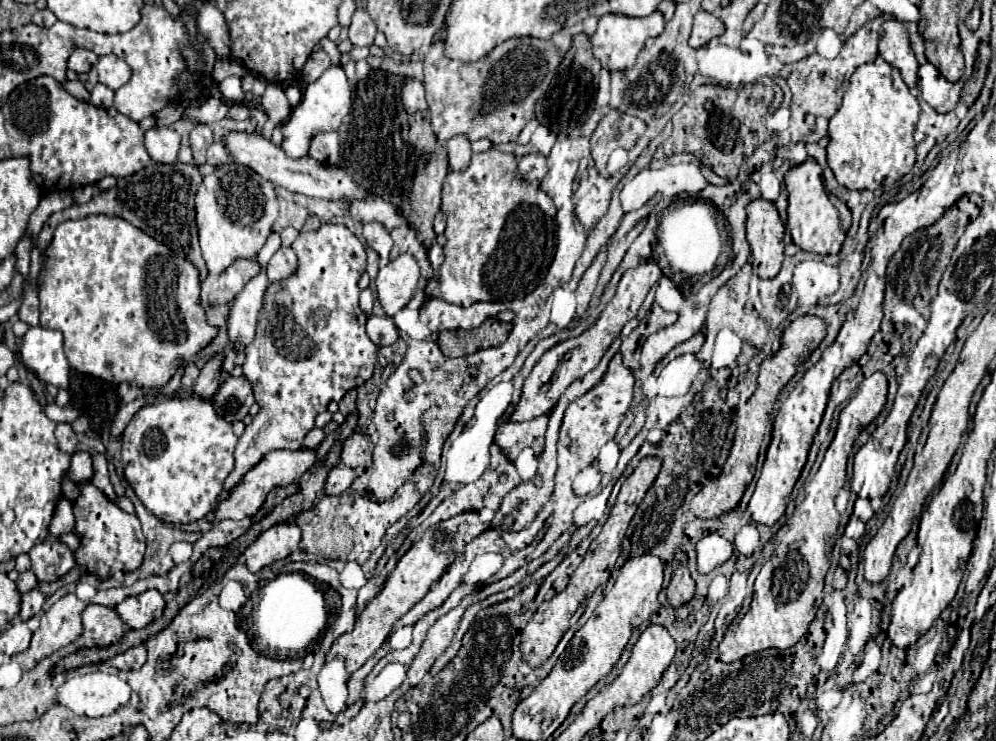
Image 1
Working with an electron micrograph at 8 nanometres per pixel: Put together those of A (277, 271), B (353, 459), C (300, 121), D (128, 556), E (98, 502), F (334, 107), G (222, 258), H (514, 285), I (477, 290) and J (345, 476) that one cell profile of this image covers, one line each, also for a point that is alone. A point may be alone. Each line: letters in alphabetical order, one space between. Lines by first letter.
A
B
C F
D E
G
H I
J

